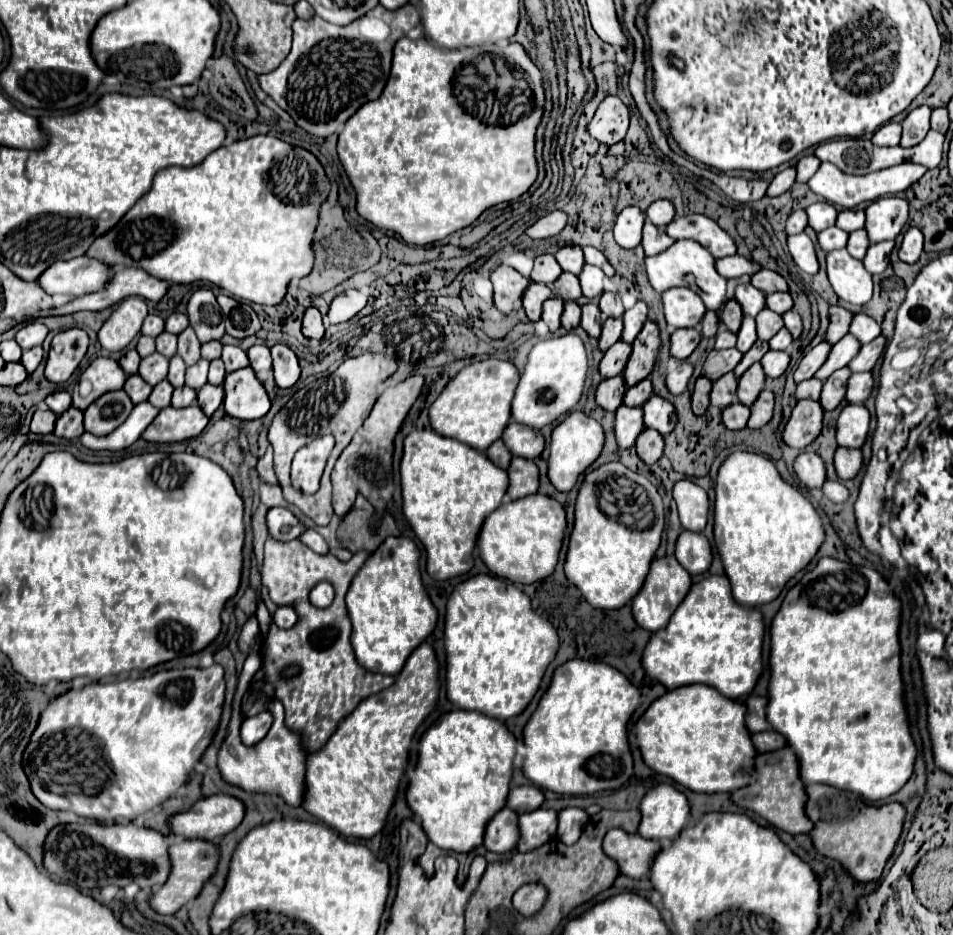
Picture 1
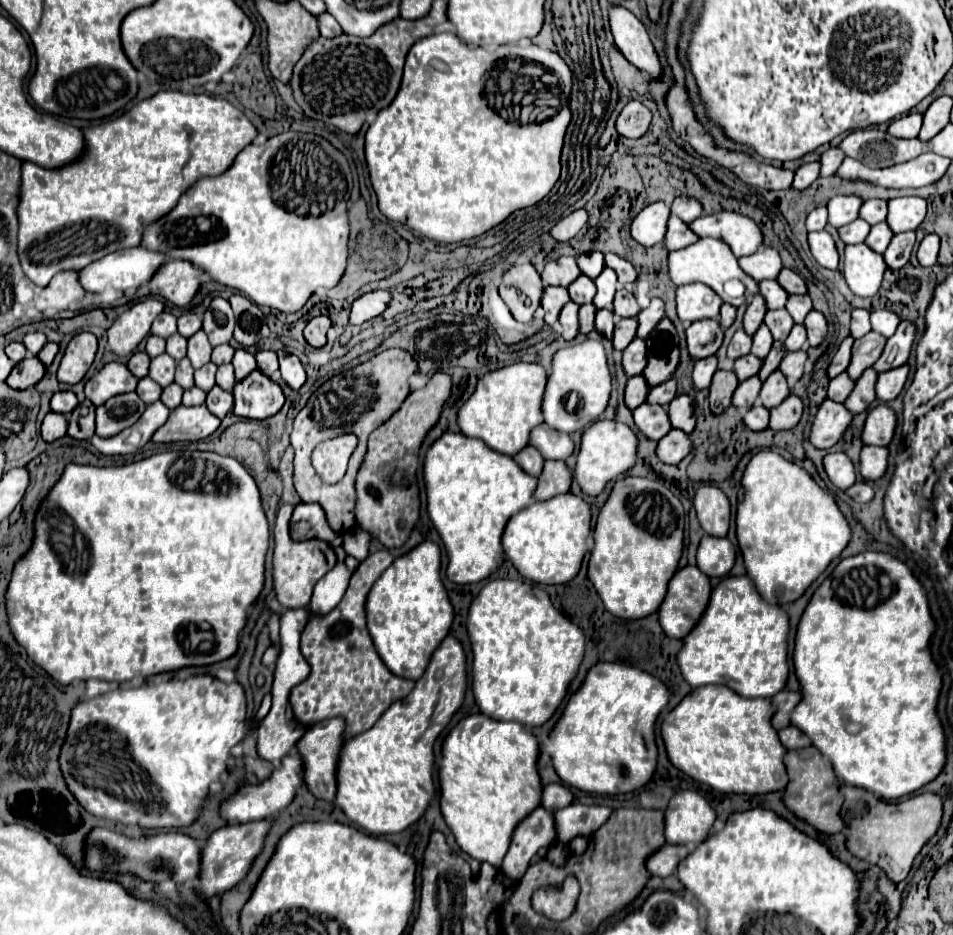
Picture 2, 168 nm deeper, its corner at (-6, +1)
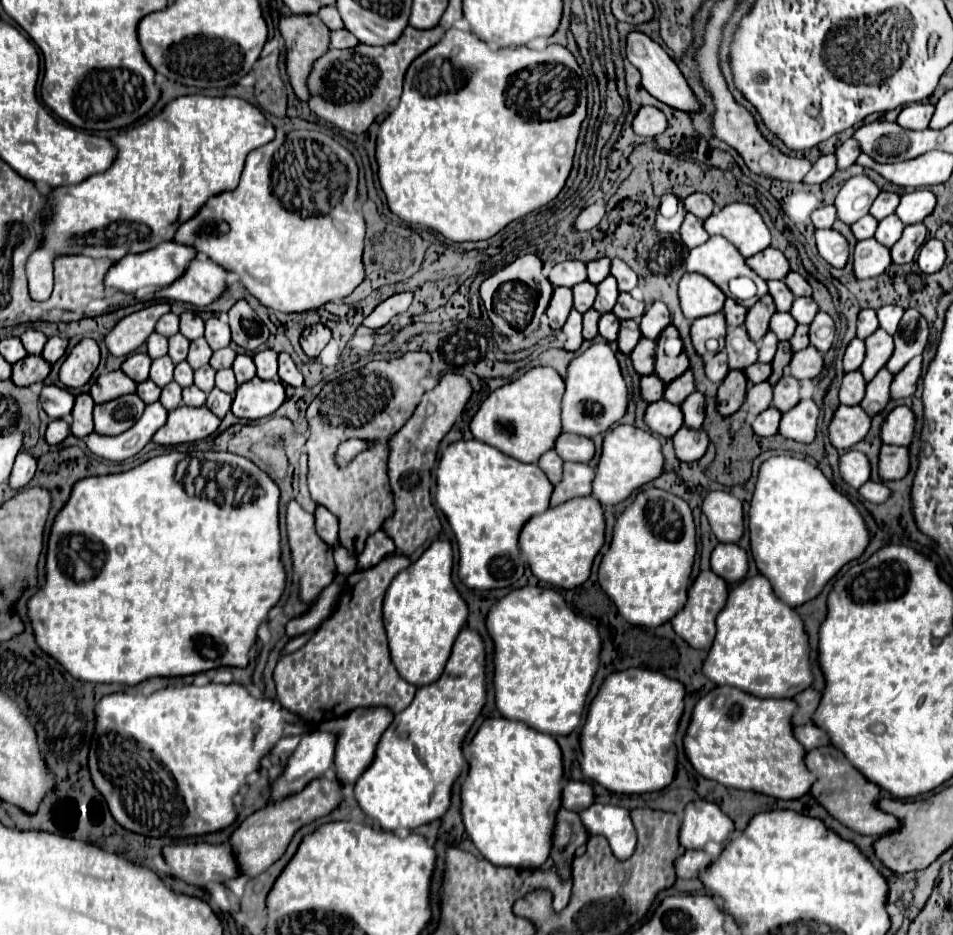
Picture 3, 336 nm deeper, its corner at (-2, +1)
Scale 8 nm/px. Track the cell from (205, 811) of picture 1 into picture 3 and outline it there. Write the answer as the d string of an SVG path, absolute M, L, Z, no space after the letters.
M310 732L290 756L284 774L272 784L272 800L300 792L310 780L322 778L334 766L338 736L334 732Z

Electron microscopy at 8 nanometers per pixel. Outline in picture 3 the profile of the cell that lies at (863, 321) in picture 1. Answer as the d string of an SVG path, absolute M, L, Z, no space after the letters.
M882 306L882 308L878 308L878 320L880 320L880 326L888 332L888 334L894 334L896 330L898 330L898 322L900 322L900 318L902 318L902 314L904 314L904 308L900 308L900 306Z

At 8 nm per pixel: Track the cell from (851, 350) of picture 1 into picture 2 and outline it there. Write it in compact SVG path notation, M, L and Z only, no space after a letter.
M868 332L866 336L854 340L852 360L850 360L848 368L846 368L846 374L852 380L860 378L860 372L864 368L870 368L876 362L876 358L880 356L880 352L884 348L884 342L886 342L886 338L880 336L880 334L876 334L876 332Z

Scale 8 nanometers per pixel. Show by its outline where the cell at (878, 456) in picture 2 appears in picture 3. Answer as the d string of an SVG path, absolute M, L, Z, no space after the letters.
M884 444L880 450L880 476L882 480L900 480L910 470L910 450L906 446Z

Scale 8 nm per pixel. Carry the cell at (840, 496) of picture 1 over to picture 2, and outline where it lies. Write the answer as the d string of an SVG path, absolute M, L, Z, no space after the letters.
M856 482L856 484L852 484L850 488L846 488L844 492L846 492L846 496L850 496L850 498L856 500L856 502L870 502L872 496L874 496L872 488L870 488L866 482Z

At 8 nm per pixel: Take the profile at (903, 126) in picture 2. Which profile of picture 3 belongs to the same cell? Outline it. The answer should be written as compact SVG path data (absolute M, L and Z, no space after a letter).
M908 104L902 108L898 116L898 124L910 130L924 130L930 124L930 118L934 114L934 104Z

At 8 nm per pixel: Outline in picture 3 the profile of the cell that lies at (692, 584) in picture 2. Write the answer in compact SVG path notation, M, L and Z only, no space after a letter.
M700 572L696 582L688 590L686 606L672 618L672 628L676 628L676 634L680 634L692 648L708 652L708 648L716 636L716 616L726 606L726 600L728 600L726 580L722 580L714 572Z

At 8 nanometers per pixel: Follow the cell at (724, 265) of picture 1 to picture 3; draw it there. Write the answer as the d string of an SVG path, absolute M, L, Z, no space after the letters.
M766 248L764 252L750 256L746 264L764 280L784 280L790 272L790 264L786 256L776 248Z

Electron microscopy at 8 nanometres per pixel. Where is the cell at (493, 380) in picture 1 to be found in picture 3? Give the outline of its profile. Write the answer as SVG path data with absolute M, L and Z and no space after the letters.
M532 368L518 380L494 390L472 418L470 430L476 440L490 444L520 462L536 464L544 452L554 448L556 438L564 432L560 418L562 396L564 378L554 368Z

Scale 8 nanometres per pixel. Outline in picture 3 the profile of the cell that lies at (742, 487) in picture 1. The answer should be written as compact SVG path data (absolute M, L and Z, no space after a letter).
M774 456L760 466L748 530L758 570L792 608L816 598L826 582L844 564L860 558L870 544L860 510L836 490L820 468L792 456Z

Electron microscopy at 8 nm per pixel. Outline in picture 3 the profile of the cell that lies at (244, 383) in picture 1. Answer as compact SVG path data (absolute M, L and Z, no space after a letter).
M258 376L248 380L236 390L232 412L238 418L258 420L276 412L284 402L284 384L260 380Z

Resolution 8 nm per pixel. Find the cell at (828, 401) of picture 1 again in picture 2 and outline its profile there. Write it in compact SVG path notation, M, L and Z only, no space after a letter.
M866 368L862 372L862 376L854 382L854 388L852 388L848 400L844 400L846 410L850 410L852 414L858 414L858 412L866 410L868 404L876 398L874 396L874 382L876 382L876 370Z

